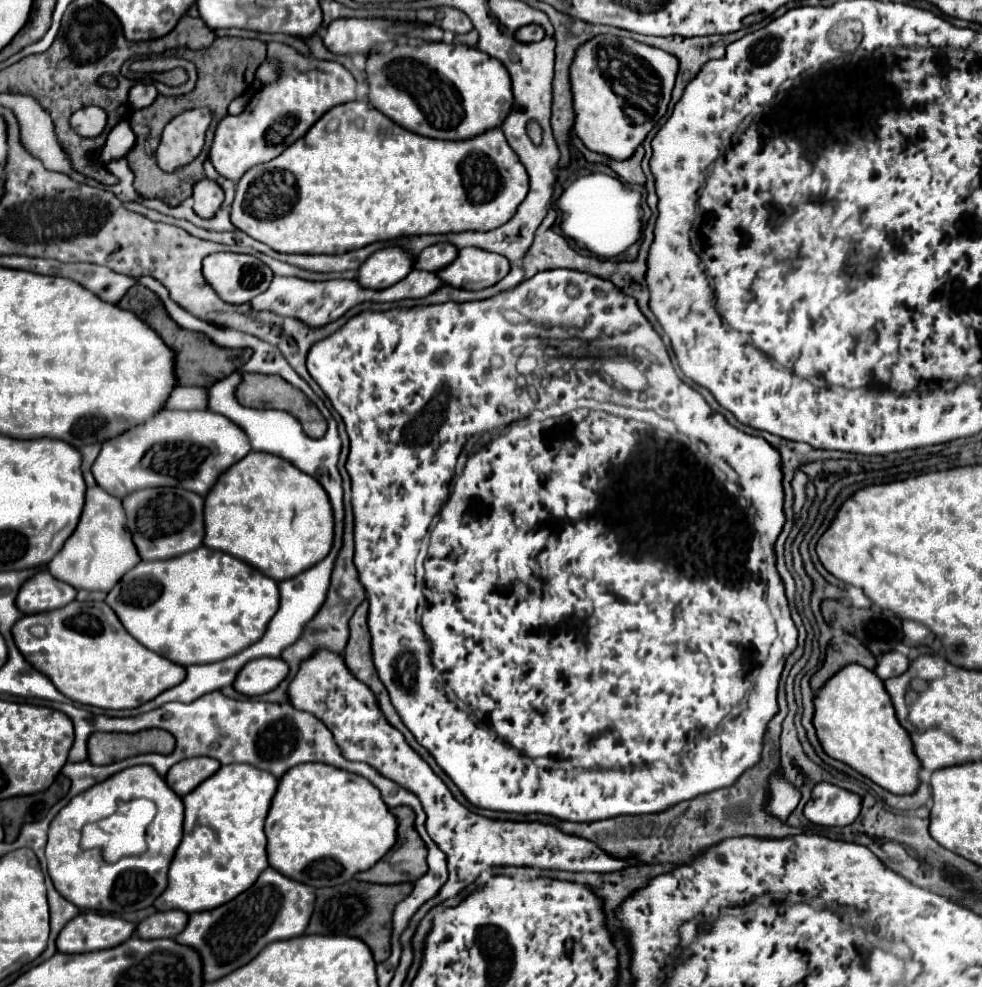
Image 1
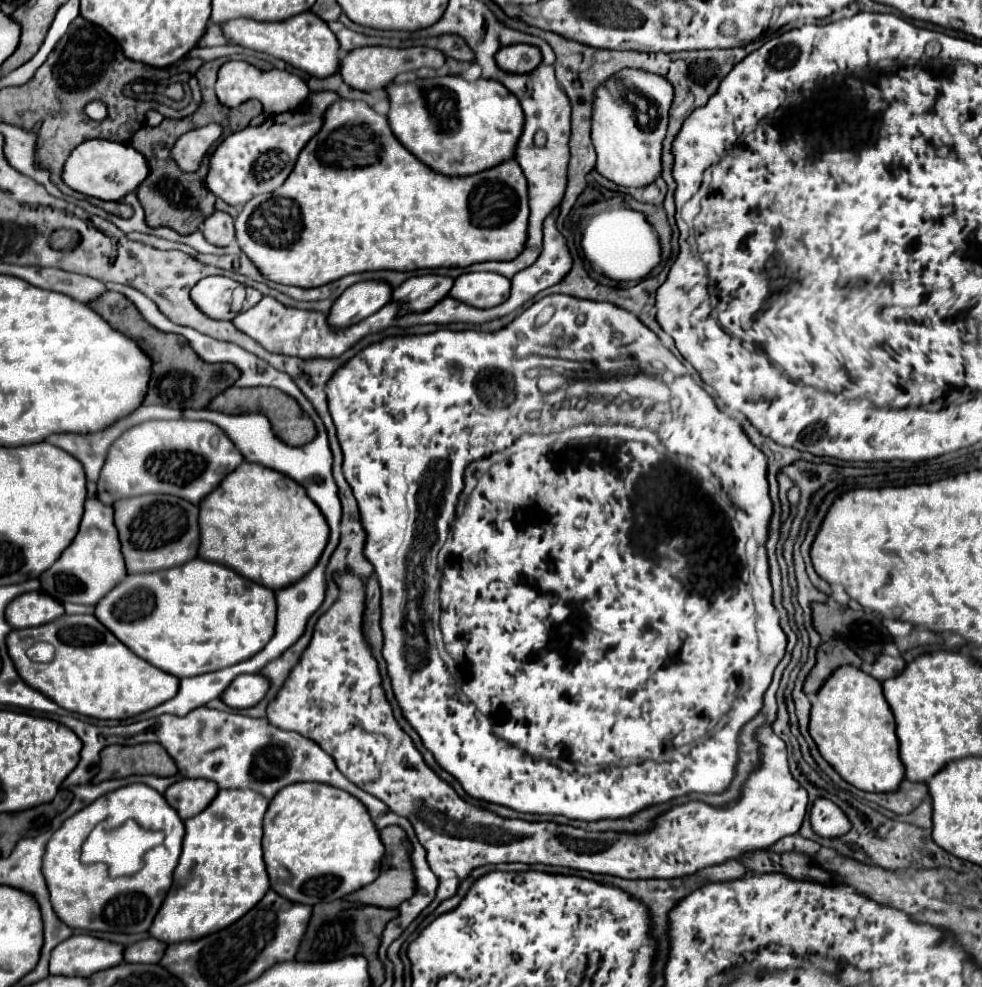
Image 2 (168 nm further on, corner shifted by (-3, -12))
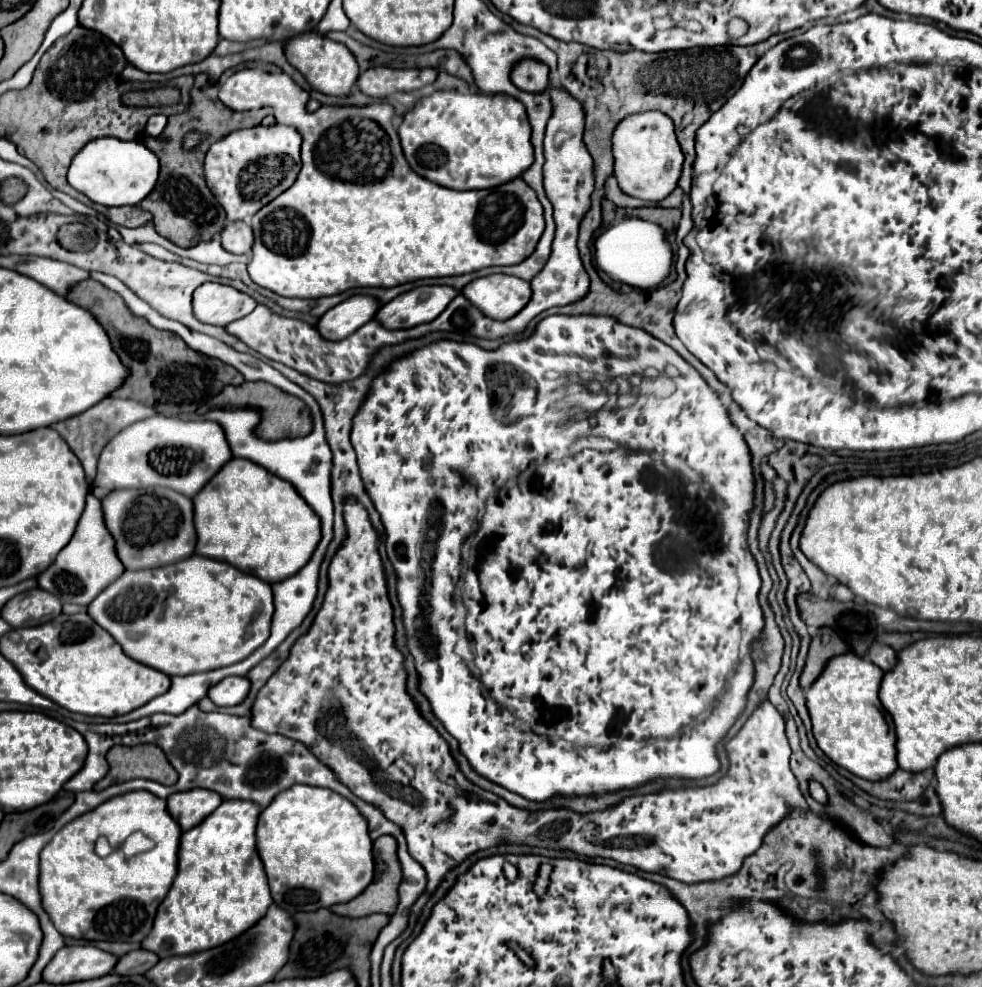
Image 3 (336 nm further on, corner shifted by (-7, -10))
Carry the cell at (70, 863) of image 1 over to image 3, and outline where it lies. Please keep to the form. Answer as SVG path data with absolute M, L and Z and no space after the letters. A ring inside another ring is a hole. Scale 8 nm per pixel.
M146 790L110 798L66 824L40 854L38 886L42 908L54 922L54 928L62 936L88 942L142 942L152 930L156 910L176 878L180 836L182 830L168 814L166 802ZM136 830L154 842L152 850L132 860L124 856L96 856L94 844L100 836L108 838L116 850Z

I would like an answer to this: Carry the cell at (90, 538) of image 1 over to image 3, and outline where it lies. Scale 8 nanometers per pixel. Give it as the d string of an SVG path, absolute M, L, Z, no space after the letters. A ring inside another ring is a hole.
M88 494L84 514L76 526L72 540L60 550L56 560L38 576L38 586L54 594L56 598L60 598L60 602L88 606L122 572L124 572L124 566L122 562L118 562L116 550L114 550L114 538L110 538L110 532L104 526L100 500Z

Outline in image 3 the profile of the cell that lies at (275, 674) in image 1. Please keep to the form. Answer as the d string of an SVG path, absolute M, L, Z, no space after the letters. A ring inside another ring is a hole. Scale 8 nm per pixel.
M228 676L222 682L214 684L208 690L208 698L216 704L216 706L236 706L240 704L246 694L250 690L250 682L248 678L242 676Z

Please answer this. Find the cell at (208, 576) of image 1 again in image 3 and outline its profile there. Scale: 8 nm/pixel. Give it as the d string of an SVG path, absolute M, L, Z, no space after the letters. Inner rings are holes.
M192 554L190 558L184 558L182 562L174 562L170 566L136 572L126 570L88 606L90 618L94 618L94 622L98 622L130 658L168 676L208 672L244 660L266 642L270 634L272 612L274 604L270 584L226 562L198 554Z

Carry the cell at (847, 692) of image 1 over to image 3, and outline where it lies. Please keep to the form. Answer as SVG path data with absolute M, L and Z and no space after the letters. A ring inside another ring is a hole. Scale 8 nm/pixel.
M846 652L838 658L830 658L826 670L818 676L818 682L806 692L812 730L822 752L838 766L866 780L886 778L886 774L898 768L894 724L878 700L882 676L884 670L870 660Z

